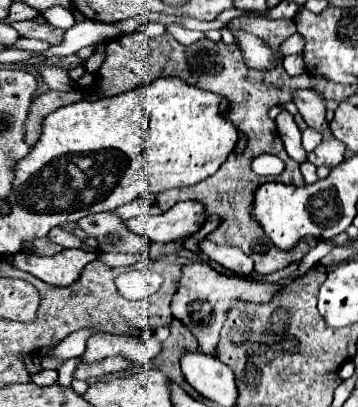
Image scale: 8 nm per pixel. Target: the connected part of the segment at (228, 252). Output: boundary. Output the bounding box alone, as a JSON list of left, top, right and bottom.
[198,239,254,275]

